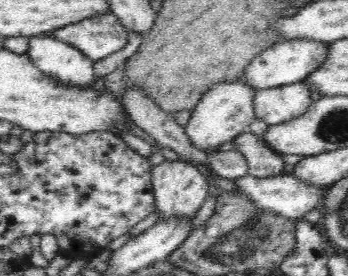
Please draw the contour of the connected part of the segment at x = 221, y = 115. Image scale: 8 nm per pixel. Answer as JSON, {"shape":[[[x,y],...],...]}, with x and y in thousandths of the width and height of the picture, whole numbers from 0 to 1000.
{"shape":[[[647,297],[615,308],[549,399],[549,428],[534,449],[534,489],[552,525],[589,547],[595,558],[635,540],[635,529],[667,518],[670,504],[710,475],[733,431],[730,355],[741,326],[718,319],[701,297]]]}

